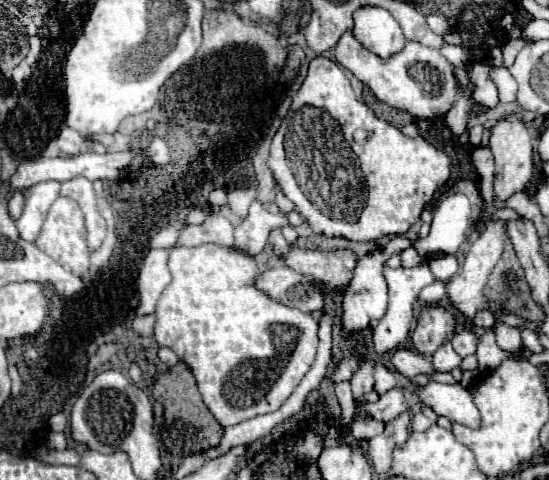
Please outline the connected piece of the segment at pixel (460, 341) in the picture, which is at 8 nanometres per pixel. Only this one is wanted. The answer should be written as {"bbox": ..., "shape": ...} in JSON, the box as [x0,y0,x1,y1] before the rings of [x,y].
{"bbox":[451,329,477,357],"shape":[[[465,329],[463,333],[457,333],[451,343],[453,343],[453,349],[457,351],[457,355],[467,357],[467,355],[473,355],[477,349],[477,335],[471,329]]]}

